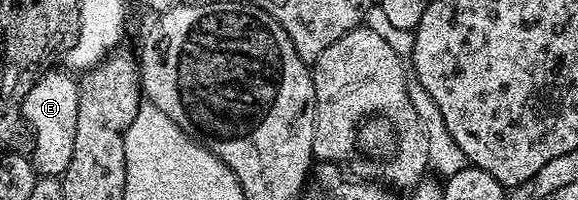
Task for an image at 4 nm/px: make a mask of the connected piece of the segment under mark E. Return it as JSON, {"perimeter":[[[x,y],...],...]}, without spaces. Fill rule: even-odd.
{"perimeter":[[[48,70],[37,80],[20,104],[20,115],[34,133],[30,140],[30,159],[37,177],[63,177],[74,154],[74,130],[78,130],[78,94],[80,86],[75,75]]]}

